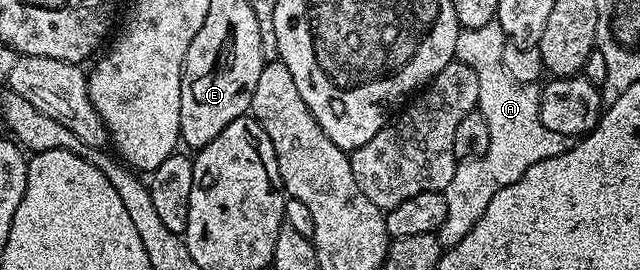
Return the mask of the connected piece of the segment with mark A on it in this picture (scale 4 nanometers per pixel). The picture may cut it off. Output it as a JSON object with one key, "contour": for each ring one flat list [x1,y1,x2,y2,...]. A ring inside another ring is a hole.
{"contour":[[497,20,489,21,484,27,462,29,456,39,455,58,472,67,480,82,476,109,488,123,490,142,484,156,475,157,472,161,458,161,454,166,452,183,448,183,444,191,448,215,436,234,443,250,456,247,456,243,460,243,460,239,476,227,476,219,484,215,496,191,508,187,508,183,516,183,516,179,520,179,528,167,540,163,540,159,552,159,552,155,560,155,568,148,568,138,544,127,540,117,542,103,539,86,517,81,508,75,502,62,502,47,507,41]]}

